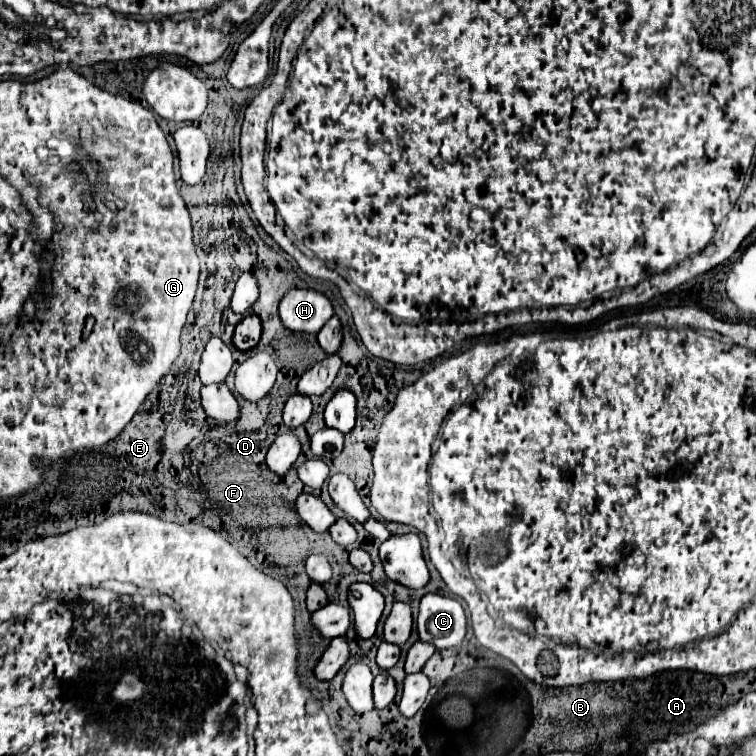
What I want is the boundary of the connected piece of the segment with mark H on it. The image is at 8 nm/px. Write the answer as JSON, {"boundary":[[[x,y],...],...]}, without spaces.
{"boundary":[[[290,289],[280,301],[280,319],[292,331],[318,333],[332,315],[330,299],[316,289]]]}

